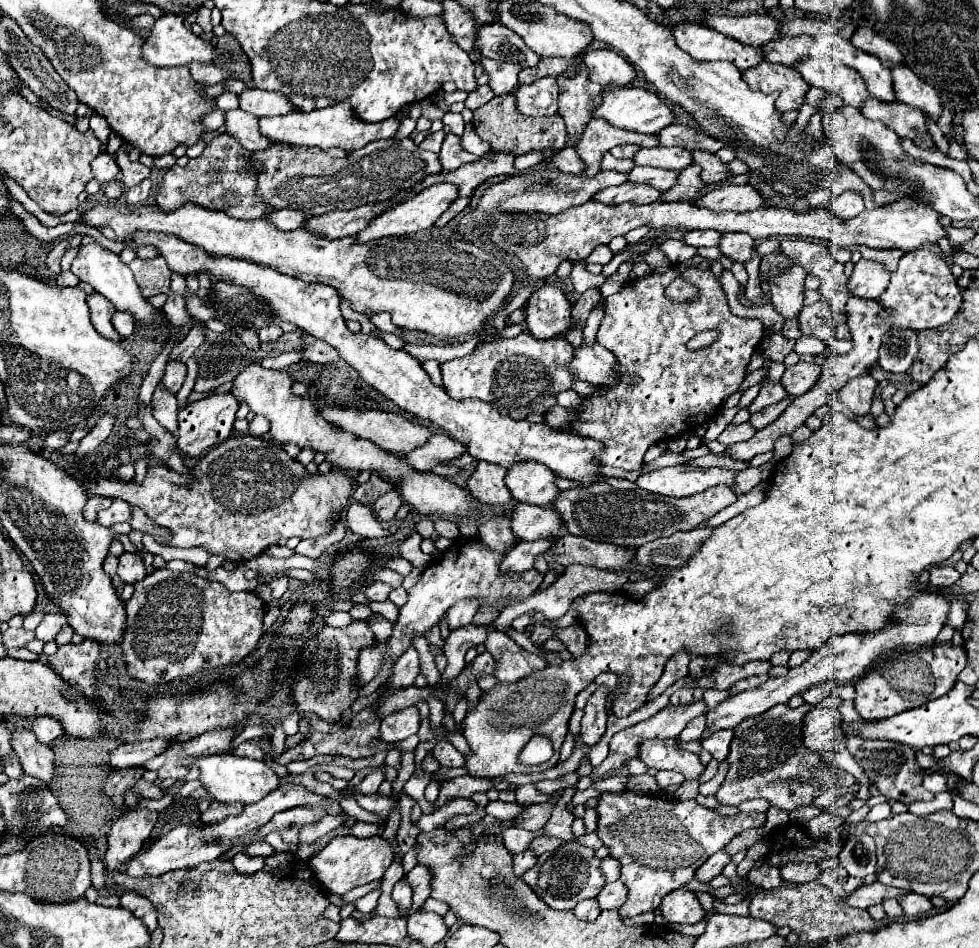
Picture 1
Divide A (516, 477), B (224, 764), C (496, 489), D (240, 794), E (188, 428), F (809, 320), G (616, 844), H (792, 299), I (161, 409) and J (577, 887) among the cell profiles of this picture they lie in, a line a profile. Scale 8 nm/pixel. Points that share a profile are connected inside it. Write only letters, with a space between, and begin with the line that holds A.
A
B D
C
E
F
G
H
I
J

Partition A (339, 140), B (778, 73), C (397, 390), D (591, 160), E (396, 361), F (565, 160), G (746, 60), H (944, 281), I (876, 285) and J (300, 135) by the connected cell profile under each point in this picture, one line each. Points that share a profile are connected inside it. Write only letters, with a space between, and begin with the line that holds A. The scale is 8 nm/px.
A J
B
C E
D
F
G
H
I

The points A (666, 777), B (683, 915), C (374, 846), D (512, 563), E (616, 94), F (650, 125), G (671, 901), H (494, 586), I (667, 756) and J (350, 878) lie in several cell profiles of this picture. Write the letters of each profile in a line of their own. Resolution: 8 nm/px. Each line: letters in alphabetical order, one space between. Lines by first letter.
A
B G
C J
D
E F
H
I

